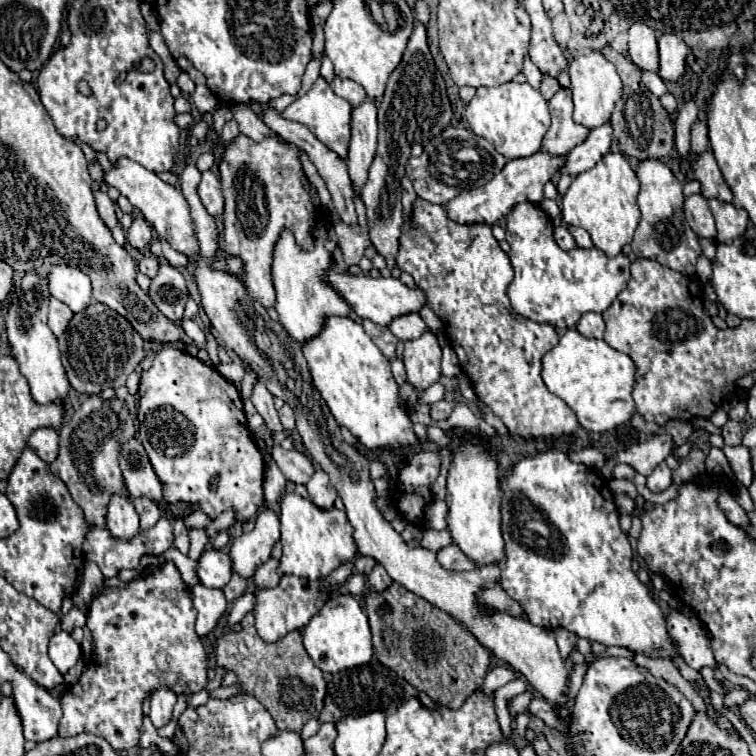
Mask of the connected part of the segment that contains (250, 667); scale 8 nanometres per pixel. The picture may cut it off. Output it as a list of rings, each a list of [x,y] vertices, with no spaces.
[[[247,613],[241,621],[241,631],[229,631],[219,641],[217,665],[237,673],[241,689],[257,697],[269,709],[281,731],[301,733],[303,725],[309,719],[319,717],[323,709],[327,683],[323,671],[313,663],[303,647],[301,631],[291,631],[275,643],[267,643],[255,631],[253,613]]]

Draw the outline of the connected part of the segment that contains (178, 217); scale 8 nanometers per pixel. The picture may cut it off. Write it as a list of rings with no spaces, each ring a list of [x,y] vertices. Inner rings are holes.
[[[119,159],[117,165],[113,165],[113,169],[109,173],[105,173],[105,181],[111,187],[117,187],[121,191],[121,195],[125,195],[131,201],[133,207],[141,209],[143,217],[155,227],[159,239],[169,241],[169,245],[175,251],[187,255],[189,261],[197,261],[201,257],[199,243],[195,237],[195,223],[191,219],[191,209],[181,191],[177,191],[173,185],[161,181],[155,173],[147,171],[145,167],[141,167],[139,163],[131,161],[131,159]]]

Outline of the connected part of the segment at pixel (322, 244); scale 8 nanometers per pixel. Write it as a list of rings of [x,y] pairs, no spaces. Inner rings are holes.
[[[319,221],[315,229],[315,247],[313,251],[303,251],[295,245],[295,239],[289,231],[283,231],[277,245],[275,245],[275,261],[273,261],[273,283],[277,291],[275,309],[279,313],[281,325],[297,343],[307,343],[309,339],[317,337],[323,331],[327,317],[339,315],[349,317],[349,305],[323,281],[323,273],[329,269],[329,255],[337,247],[337,239],[331,227],[323,227]]]

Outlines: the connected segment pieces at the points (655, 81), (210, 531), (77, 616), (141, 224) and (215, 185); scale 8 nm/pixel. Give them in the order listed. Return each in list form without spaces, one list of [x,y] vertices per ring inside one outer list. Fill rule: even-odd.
[[[645,71],[645,73],[643,73],[643,83],[645,83],[647,89],[651,89],[651,93],[655,93],[657,97],[661,97],[661,95],[667,93],[665,81],[663,81],[657,73],[649,73],[649,71]]]
[[[233,509],[223,511],[223,513],[215,519],[215,525],[209,525],[209,527],[207,527],[207,535],[209,535],[209,537],[215,537],[215,533],[219,533],[219,531],[223,531],[223,529],[229,529],[233,523],[235,523],[235,511],[233,511]]]
[[[73,607],[65,617],[63,617],[63,623],[61,623],[61,627],[67,631],[67,633],[71,633],[75,627],[83,627],[86,625],[86,614],[85,611],[81,611],[79,607]]]
[[[137,217],[131,227],[127,229],[127,241],[131,247],[135,249],[143,249],[149,245],[153,233],[151,233],[151,225],[143,219],[143,217]]]
[[[205,171],[201,183],[197,185],[197,195],[207,209],[209,215],[219,217],[223,215],[223,195],[221,195],[221,181],[213,171]]]

